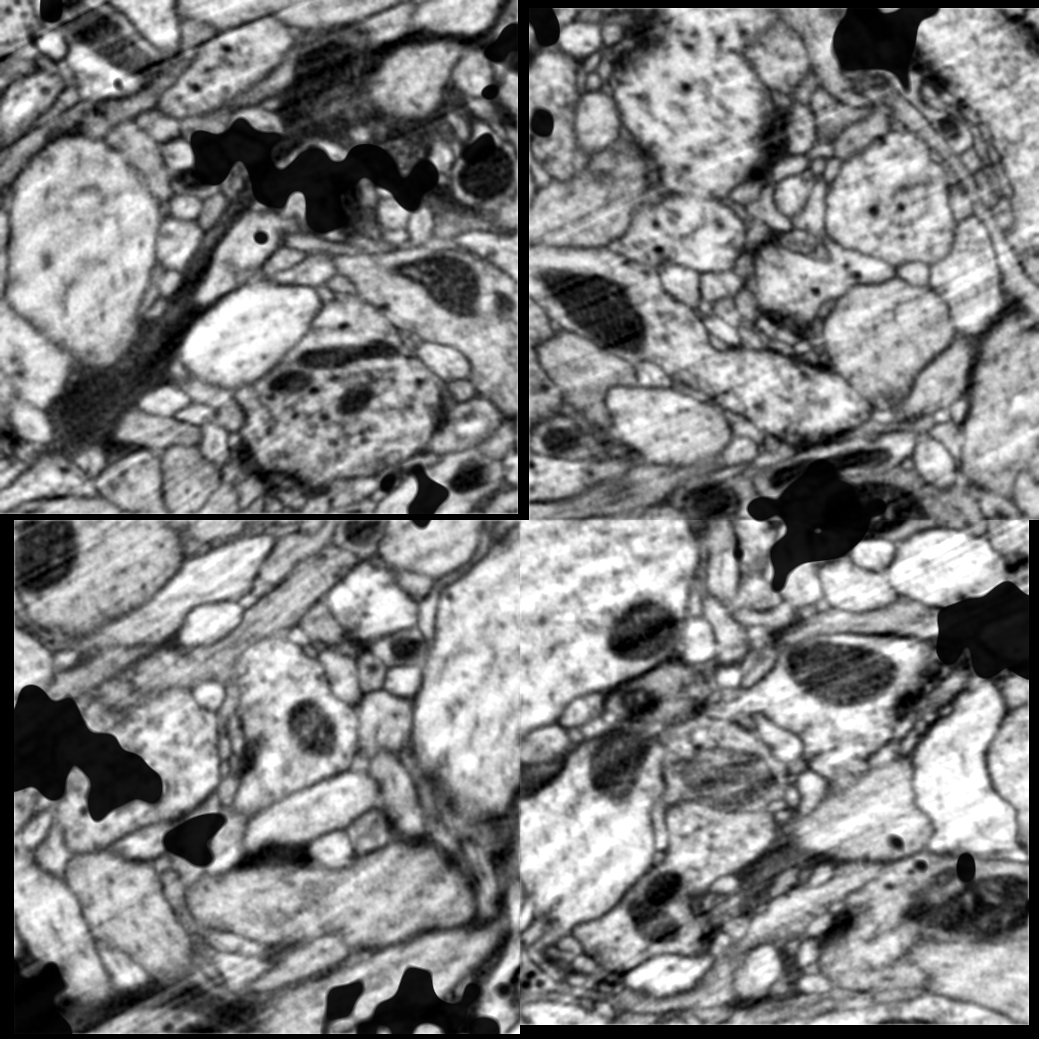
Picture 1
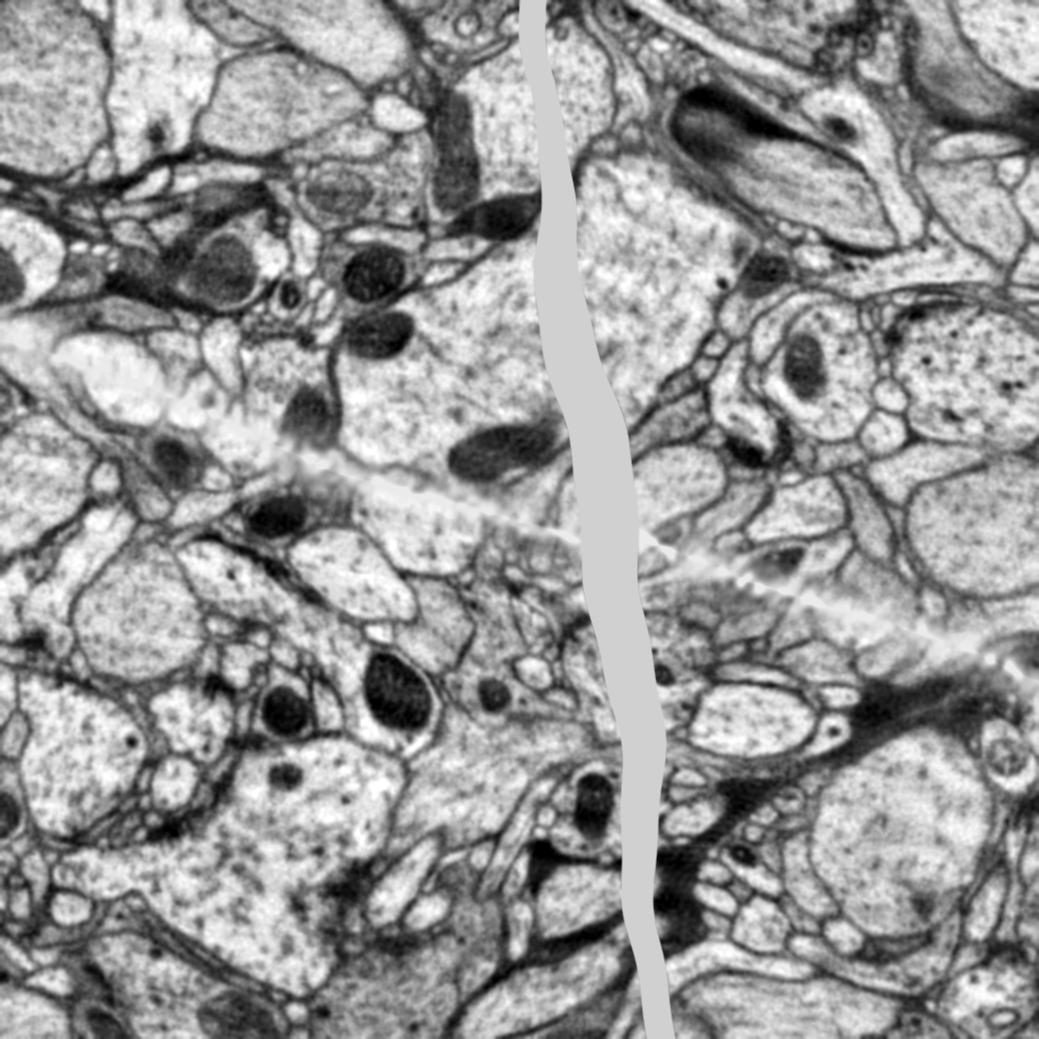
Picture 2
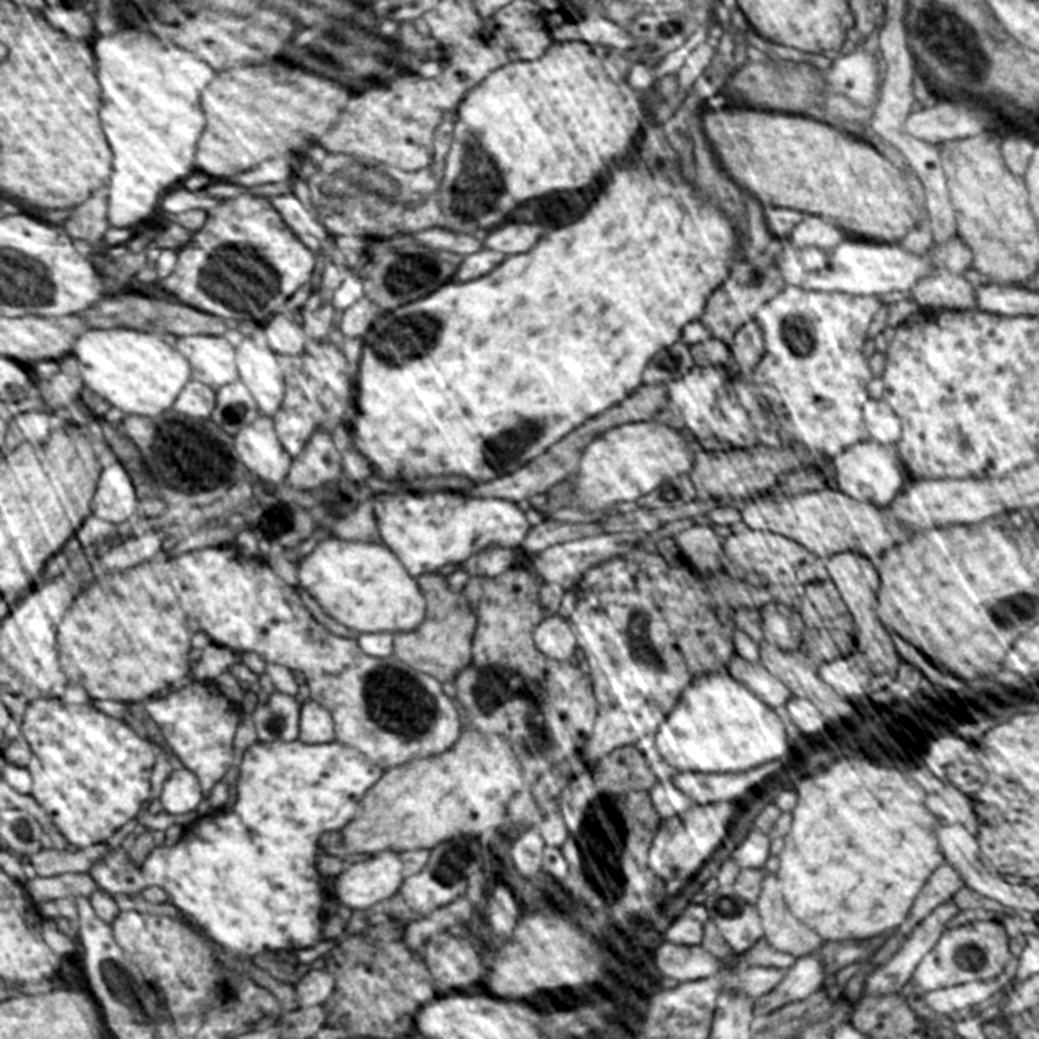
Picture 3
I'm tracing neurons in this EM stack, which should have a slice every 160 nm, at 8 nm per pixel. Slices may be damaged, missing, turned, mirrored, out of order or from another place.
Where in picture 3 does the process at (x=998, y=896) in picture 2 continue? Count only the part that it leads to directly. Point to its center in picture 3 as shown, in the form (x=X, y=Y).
(x=891, y=977)

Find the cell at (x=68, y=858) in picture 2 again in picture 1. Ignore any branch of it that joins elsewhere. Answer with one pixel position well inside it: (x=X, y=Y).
(x=694, y=109)

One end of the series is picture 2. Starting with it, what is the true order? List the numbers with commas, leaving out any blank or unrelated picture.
2, 3, 1

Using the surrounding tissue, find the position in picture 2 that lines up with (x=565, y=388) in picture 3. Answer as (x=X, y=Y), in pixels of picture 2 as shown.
(x=531, y=418)

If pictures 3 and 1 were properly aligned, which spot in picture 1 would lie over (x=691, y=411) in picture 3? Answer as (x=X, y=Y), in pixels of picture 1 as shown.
(x=378, y=608)

